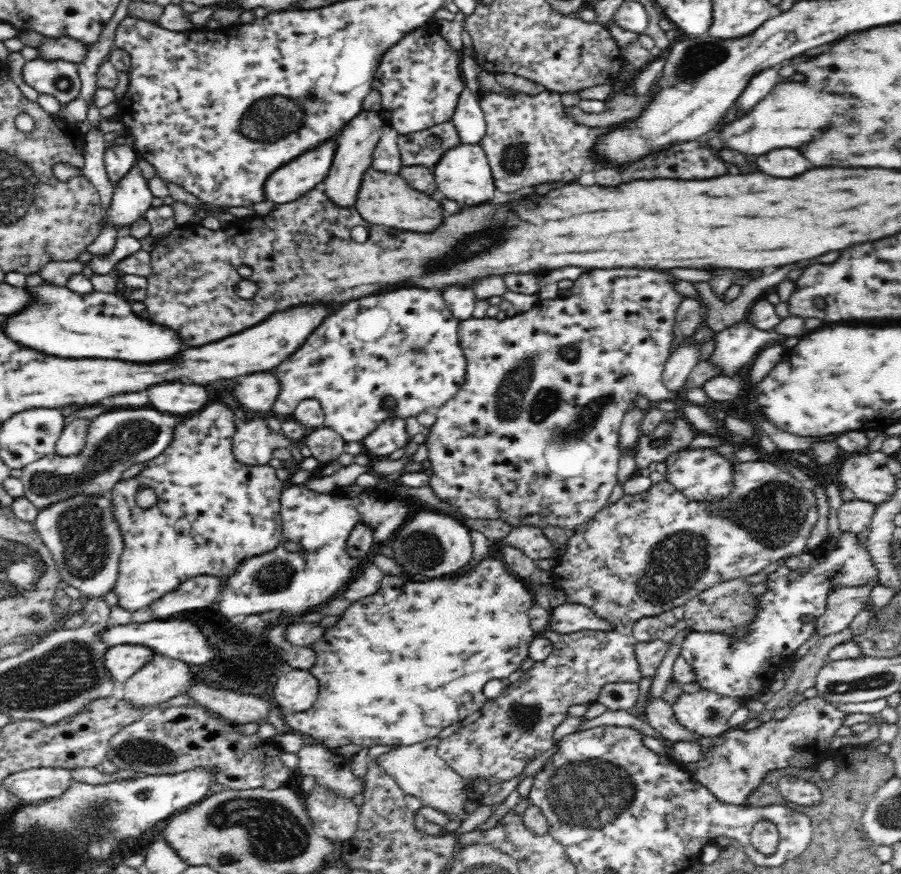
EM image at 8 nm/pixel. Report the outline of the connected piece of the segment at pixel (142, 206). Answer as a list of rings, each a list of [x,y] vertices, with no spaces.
[[[132,167],[125,179],[115,186],[108,210],[103,210],[100,232],[116,229],[123,233],[124,228],[129,228],[134,221],[145,216],[152,206],[153,197],[146,178],[140,175],[138,167]]]

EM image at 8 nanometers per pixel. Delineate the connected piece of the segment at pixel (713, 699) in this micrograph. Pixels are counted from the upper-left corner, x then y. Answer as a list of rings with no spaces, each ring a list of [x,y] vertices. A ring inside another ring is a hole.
[[[700,689],[695,693],[682,693],[671,704],[676,722],[696,737],[718,737],[730,730],[728,718],[744,706],[740,698],[727,697]]]

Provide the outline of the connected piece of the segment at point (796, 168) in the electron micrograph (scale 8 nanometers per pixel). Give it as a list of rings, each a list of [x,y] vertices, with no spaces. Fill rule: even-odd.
[[[776,148],[774,152],[758,156],[756,162],[762,172],[770,176],[782,176],[782,178],[790,178],[814,168],[810,160],[806,160],[798,150],[792,148]]]

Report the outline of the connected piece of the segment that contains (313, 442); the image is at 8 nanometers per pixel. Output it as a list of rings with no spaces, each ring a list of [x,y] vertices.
[[[326,426],[310,431],[304,438],[313,457],[320,462],[336,461],[344,453],[344,445],[347,443],[335,430]]]

